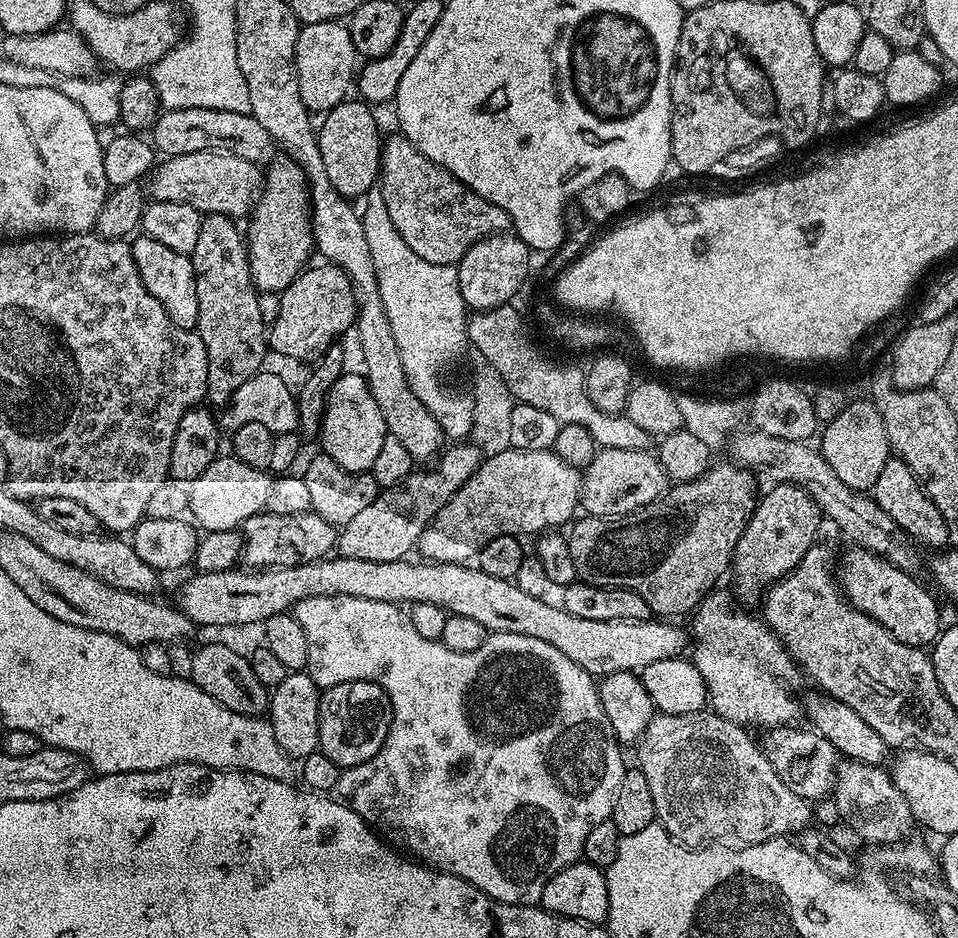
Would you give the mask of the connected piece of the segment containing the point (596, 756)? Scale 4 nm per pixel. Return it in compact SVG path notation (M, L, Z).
M311 596L296 603L294 615L298 626L302 626L302 631L306 633L306 643L310 646L306 669L308 677L319 688L323 690L338 682L369 680L382 685L388 696L390 719L386 742L378 754L374 754L374 758L341 771L335 786L339 799L353 808L368 823L368 827L379 833L391 847L411 854L417 861L437 872L449 872L452 876L462 878L503 904L539 905L542 890L546 890L549 878L558 874L558 870L577 863L584 855L588 831L598 826L598 822L611 817L614 798L626 767L624 756L620 753L622 745L602 710L600 690L594 677L582 670L582 666L570 662L570 658L566 658L562 650L550 646L550 642L542 642L542 638L530 638L526 634L493 632L485 635L478 650L450 650L439 639L422 638L411 624L409 613L402 610L401 605L390 602L349 596Z

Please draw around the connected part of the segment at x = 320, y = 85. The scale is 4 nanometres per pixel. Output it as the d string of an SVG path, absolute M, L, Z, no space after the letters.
M327 20L301 27L296 43L296 73L300 97L309 113L323 114L341 104L349 95L348 87L351 84L353 87L357 72L356 47L350 38L347 23Z

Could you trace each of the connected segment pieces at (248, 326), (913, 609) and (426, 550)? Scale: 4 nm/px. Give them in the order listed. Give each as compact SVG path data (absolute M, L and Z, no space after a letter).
M207 213L201 219L198 243L191 255L198 294L198 318L194 330L206 346L206 400L216 410L225 409L234 392L265 367L266 316L264 320L264 312L260 309L261 297L248 269L248 246L236 224L233 217Z
M857 546L849 549L838 560L838 583L848 603L890 630L894 638L906 646L924 650L935 644L942 631L940 608L935 598L919 584L919 579L898 570L898 566L886 562L870 550Z
M508 447L504 452L489 455L422 530L415 551L421 552L428 562L468 564L479 557L482 546L493 538L535 537L559 529L559 524L567 525L577 515L581 479L577 469L562 462L551 450L524 452Z

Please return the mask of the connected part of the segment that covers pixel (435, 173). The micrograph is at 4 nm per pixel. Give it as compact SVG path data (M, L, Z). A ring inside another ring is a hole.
M395 134L383 141L380 153L380 179L378 186L382 190L382 196L386 200L387 213L394 222L396 230L401 234L403 241L418 257L426 259L428 262L440 264L459 264L461 258L480 240L488 236L504 234L509 231L510 221L506 210L494 206L482 194L470 190L454 174L450 174L442 166L430 162L426 154L422 154L415 148L402 134Z

